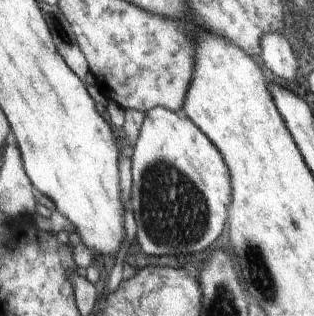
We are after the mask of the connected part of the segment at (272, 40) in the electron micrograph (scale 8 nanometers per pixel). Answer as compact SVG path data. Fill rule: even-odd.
M263 34L259 40L261 60L277 76L277 80L297 80L297 56L281 34Z

